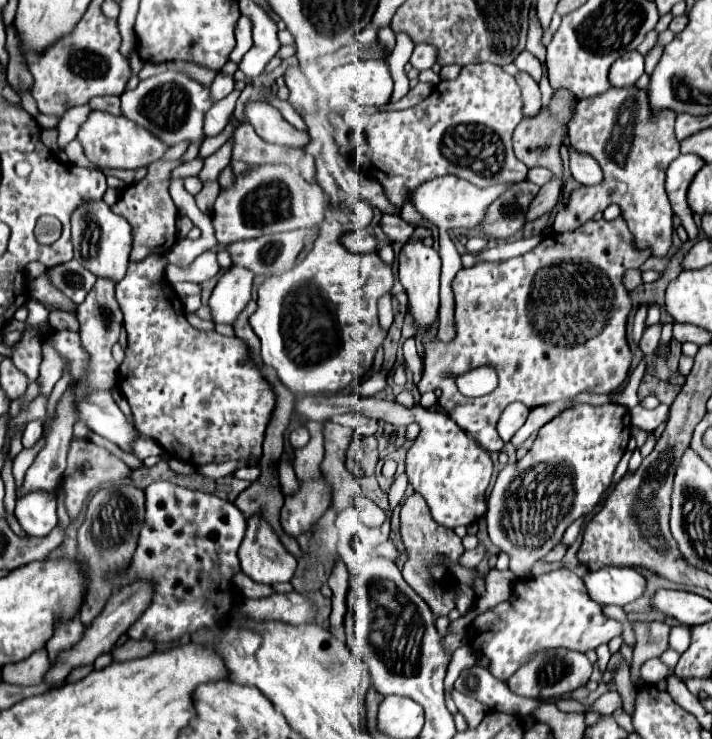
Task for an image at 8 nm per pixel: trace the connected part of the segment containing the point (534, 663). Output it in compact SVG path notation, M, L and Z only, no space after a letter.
M555 649L555 651L547 651L547 653L535 655L515 675L511 675L507 685L517 695L549 701L549 699L565 697L571 691L575 691L577 687L585 685L589 681L591 673L593 673L593 665L585 657L585 653L577 653L577 651L569 651L569 649Z

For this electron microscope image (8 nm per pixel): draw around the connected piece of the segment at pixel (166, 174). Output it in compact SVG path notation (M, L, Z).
M155 161L147 167L147 175L129 185L117 199L115 205L111 205L113 213L119 213L121 217L125 217L131 225L133 231L133 249L131 249L131 261L143 261L143 257L149 257L151 253L163 253L167 255L171 251L171 247L177 241L177 229L175 229L175 221L177 221L177 207L167 191L169 187L169 179L171 179L171 171L175 167L179 167L181 161Z

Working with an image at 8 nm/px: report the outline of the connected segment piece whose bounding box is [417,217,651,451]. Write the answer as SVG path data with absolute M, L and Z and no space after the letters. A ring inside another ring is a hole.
M619 217L615 221L587 221L583 223L579 229L571 231L571 233L551 233L547 235L533 251L529 251L527 255L521 255L521 257L515 257L515 259L507 259L507 261L479 261L475 263L473 267L469 269L461 269L455 279L453 279L453 293L455 293L455 325L457 325L457 337L451 341L451 343L441 343L437 341L437 337L433 337L433 341L427 339L425 343L425 365L423 365L423 377L419 381L419 393L427 393L431 389L441 389L443 391L443 397L439 397L439 405L447 411L447 415L465 431L469 433L477 443L481 443L483 449L487 451L501 451L504 446L504 442L497 433L497 421L499 421L499 415L503 413L503 409L513 403L513 401L521 401L523 405L527 405L529 409L533 407L539 407L539 405L549 405L549 403L555 403L559 399L565 399L565 397L575 397L579 393L587 391L587 393L609 393L609 391L615 391L621 387L621 383L627 379L629 375L629 367L631 367L631 349L629 349L629 343L627 343L627 319L629 319L629 313L631 313L631 299L629 299L629 291L625 289L623 285L623 275L627 269L639 269L647 259L649 259L651 253L647 251L637 251L633 247L633 235L631 231L627 229L625 221ZM483 363L489 363L497 369L499 373L499 385L497 389L491 393L491 395L483 395L483 397L465 397L459 393L457 385L455 385L455 379L461 375L461 373L467 373L475 367L481 367Z

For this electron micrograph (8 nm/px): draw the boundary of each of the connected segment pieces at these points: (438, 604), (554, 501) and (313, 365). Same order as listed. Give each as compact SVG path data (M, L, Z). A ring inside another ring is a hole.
M417 493L407 497L403 507L401 507L401 539L403 539L403 545L405 545L405 553L407 553L407 561L405 561L403 569L401 569L403 579L411 585L411 589L415 589L415 593L419 593L419 597L423 597L423 601L427 601L433 617L449 615L449 611L455 609L453 585L457 581L455 581L455 577L451 573L449 573L447 581L435 579L429 573L429 565L435 565L435 563L443 565L441 557L445 557L451 563L459 563L459 557L465 551L461 539L453 533L453 529L447 529L447 527L443 527L443 525L433 521L427 503Z
M581 403L567 409L547 425L543 425L529 453L521 461L509 463L497 475L495 487L487 501L487 531L489 539L503 553L509 555L511 559L509 569L517 577L529 573L531 565L537 559L545 557L563 539L565 529L575 519L589 515L595 509L599 497L613 481L613 473L627 449L629 437L631 437L631 417L627 407L617 403L605 403L605 405Z
M327 207L327 213L325 213L325 219L323 219L323 225L321 225L321 233L313 245L313 249L309 251L309 255L299 263L295 265L291 271L283 273L283 275L277 275L277 277L269 277L265 279L265 283L259 287L259 297L257 297L257 311L249 317L249 325L253 327L255 335L259 337L261 341L261 359L265 365L273 367L277 371L277 377L281 379L283 383L283 377L285 377L285 385L289 387L289 391L293 393L337 393L345 387L349 387L353 381L359 381L363 379L363 375L367 373L367 369L371 367L373 363L373 357L375 357L375 351L377 347L383 343L385 339L385 331L381 329L379 325L379 319L377 319L377 301L383 293L389 293L391 287L393 287L393 273L391 273L391 267L387 267L377 253L367 253L367 255L355 255L351 253L343 243L341 243L341 235L345 231L345 221L351 221L351 213L349 211L333 211Z

